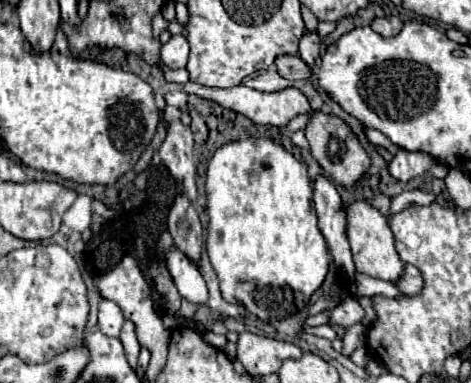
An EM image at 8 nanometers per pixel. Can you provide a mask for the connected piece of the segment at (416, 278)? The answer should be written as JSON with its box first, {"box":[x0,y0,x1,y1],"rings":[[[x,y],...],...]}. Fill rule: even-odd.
{"box":[396,265,424,295],"rings":[[[406,265],[404,275],[396,281],[396,285],[404,295],[418,295],[424,287],[424,279],[422,279],[422,273],[414,265]]]}

